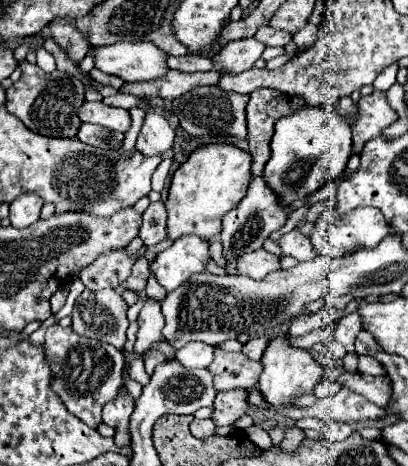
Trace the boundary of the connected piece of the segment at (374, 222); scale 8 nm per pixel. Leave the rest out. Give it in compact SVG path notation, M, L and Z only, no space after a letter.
M330 206L330 208L322 210L320 218L314 222L314 230L310 232L310 240L312 240L314 248L318 250L318 254L340 258L348 250L354 250L354 248L374 248L384 236L388 236L388 232L390 232L390 226L386 224L382 212L376 208L362 208L360 206L360 208L350 210L348 214L340 216L336 206Z

